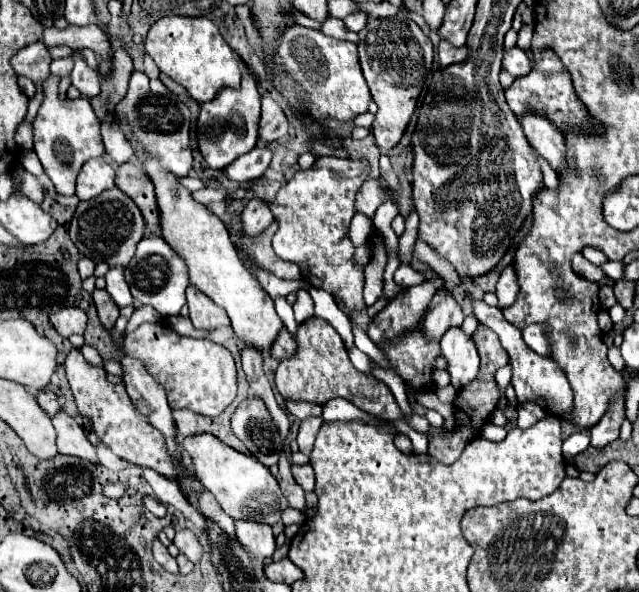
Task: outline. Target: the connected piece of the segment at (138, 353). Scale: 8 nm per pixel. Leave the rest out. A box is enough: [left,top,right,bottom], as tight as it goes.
[123,324,237,416]

